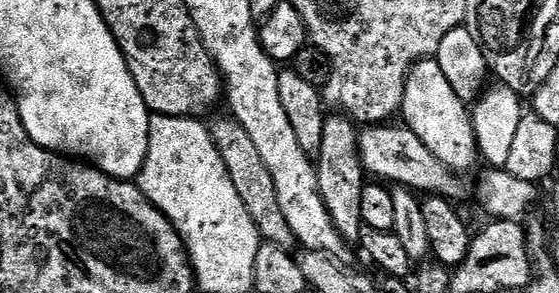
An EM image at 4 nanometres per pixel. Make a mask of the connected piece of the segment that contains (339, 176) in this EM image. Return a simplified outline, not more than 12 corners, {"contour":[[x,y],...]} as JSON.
{"contour":[[328,116],[315,161],[325,211],[344,242],[363,226],[356,122]]}

